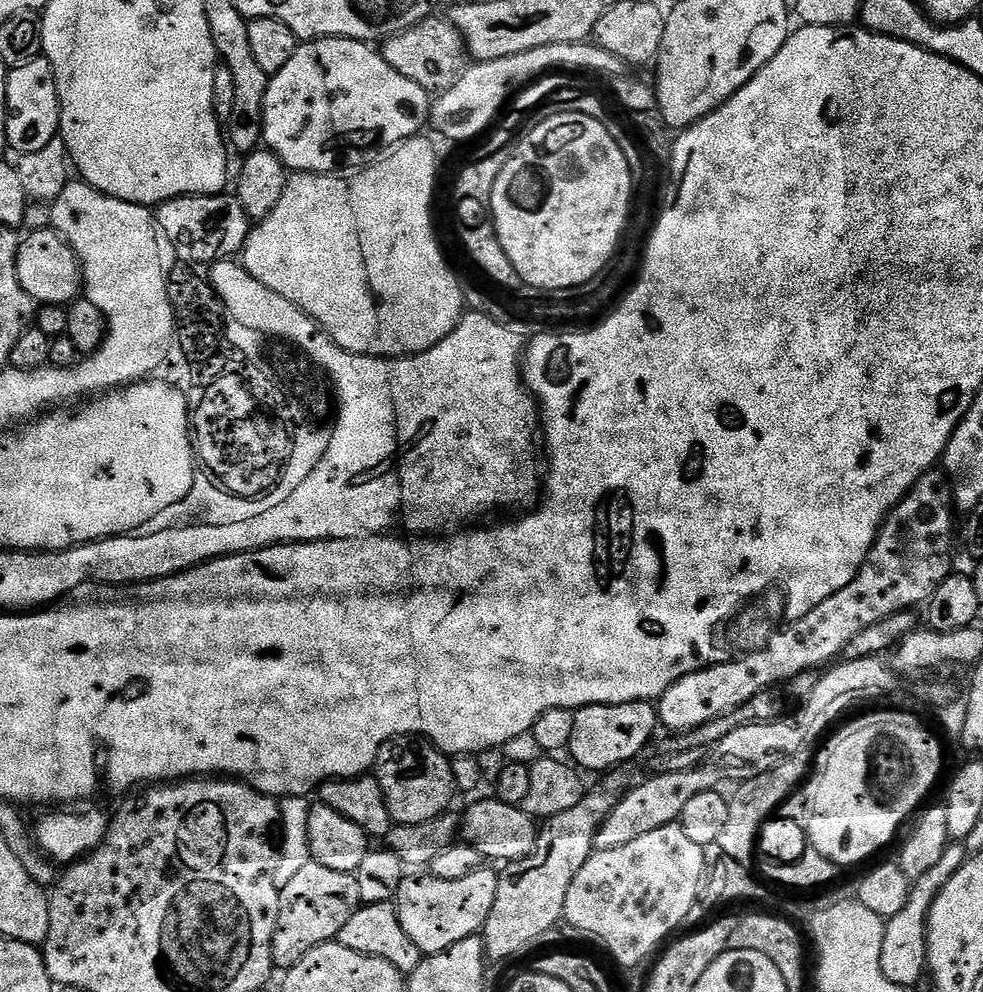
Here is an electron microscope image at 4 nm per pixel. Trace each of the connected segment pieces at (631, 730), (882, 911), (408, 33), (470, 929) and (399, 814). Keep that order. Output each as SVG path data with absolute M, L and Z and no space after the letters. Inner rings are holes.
M635 700L629 704L591 704L576 712L574 735L570 738L567 751L572 752L571 759L585 773L604 774L619 769L624 766L620 764L634 759L651 742L656 728L658 729L658 712L651 703Z
M936 802L933 808L927 808L925 807L919 813L919 816L921 815L920 821L917 822L916 829L909 834L908 841L905 842L904 849L900 852L901 869L896 864L880 864L873 872L868 872L861 878L860 885L854 892L855 899L860 900L862 906L874 910L874 914L885 918L898 914L906 906L908 895L911 894L910 881L916 881L920 875L926 873L926 870L933 869L950 843L950 837L946 830L946 810L943 803Z
M433 14L427 20L410 26L406 31L397 36L391 36L383 41L382 55L398 74L410 78L410 82L418 82L418 86L425 88L429 94L439 94L457 80L465 68L469 67L470 57L464 47L464 39L452 25L452 21Z
M482 867L467 878L454 882L434 878L430 874L405 875L394 901L398 922L402 922L402 930L406 930L406 935L425 956L450 950L454 942L462 942L462 938L483 933L486 918L490 918L490 910L494 906L494 897L498 895L500 881L499 875L491 872L490 868Z
M395 736L380 747L374 765L374 775L378 786L382 786L382 794L386 798L386 810L390 810L393 825L430 822L430 818L445 815L449 811L448 803L452 800L452 792L457 791L452 773L452 760L434 745L410 736Z

